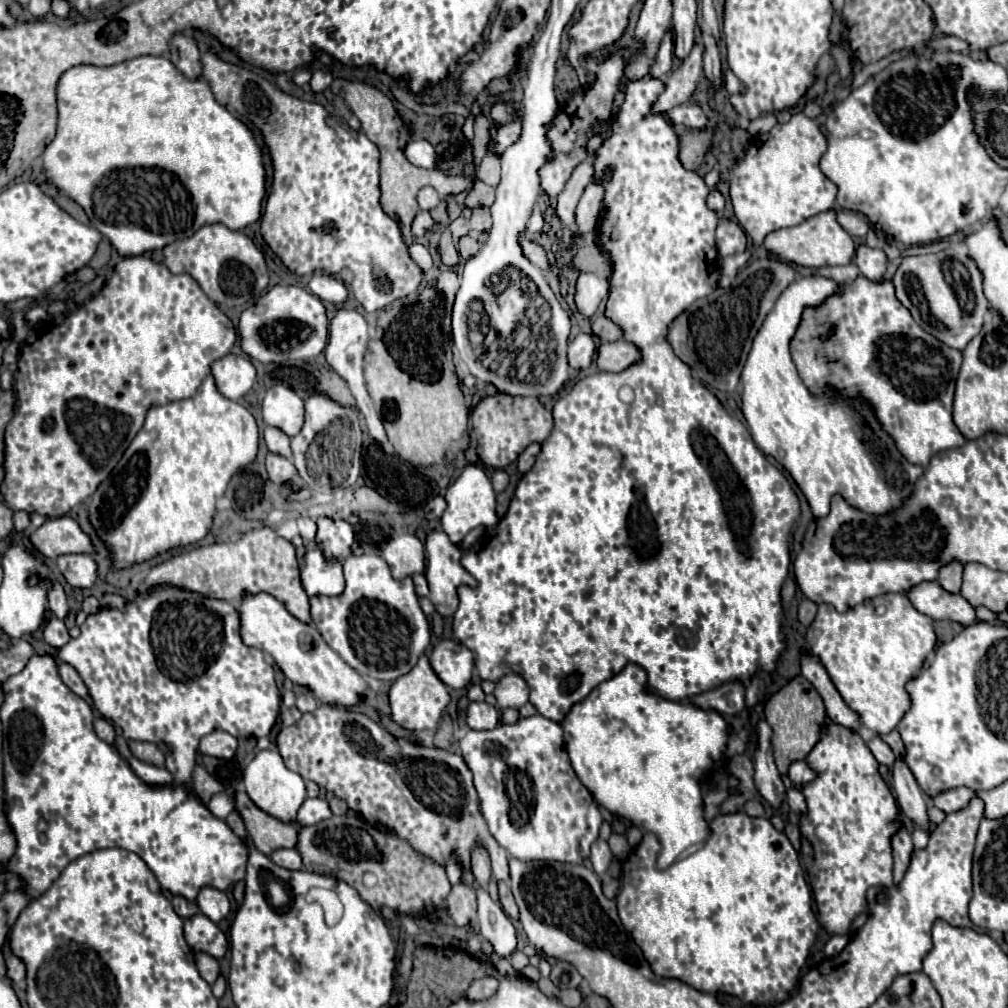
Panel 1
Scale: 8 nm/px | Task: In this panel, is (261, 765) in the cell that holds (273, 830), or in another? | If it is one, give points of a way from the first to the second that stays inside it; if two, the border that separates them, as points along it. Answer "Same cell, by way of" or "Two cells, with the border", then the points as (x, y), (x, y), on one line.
Two cells, with the border (242, 788), (246, 790), (251, 801), (259, 809), (268, 813), (271, 817), (275, 817), (275, 819), (280, 819), (285, 823), (296, 824)

